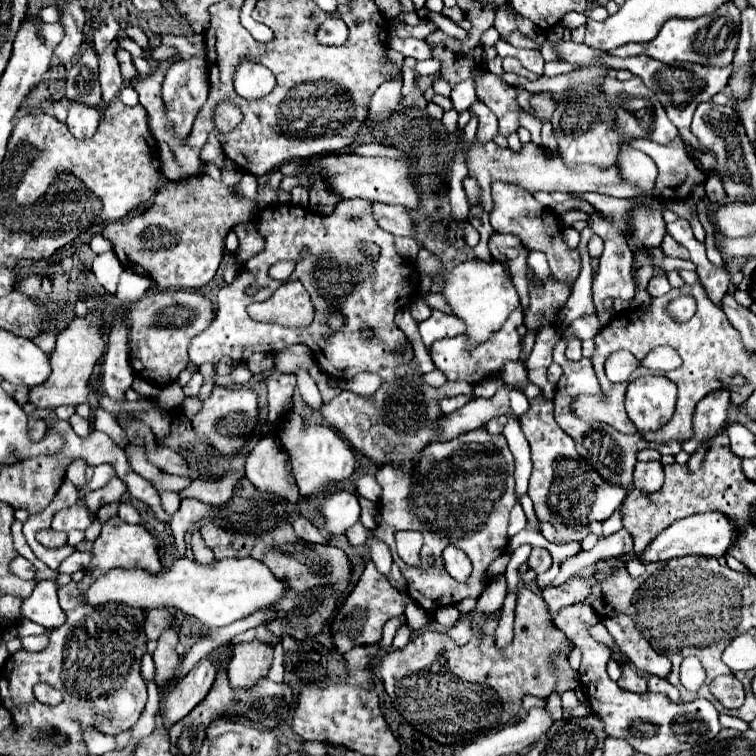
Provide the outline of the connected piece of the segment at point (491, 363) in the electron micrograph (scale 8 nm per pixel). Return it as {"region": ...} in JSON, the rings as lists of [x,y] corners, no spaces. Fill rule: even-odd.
{"region":[[[518,308],[512,312],[508,322],[496,334],[492,334],[492,338],[488,338],[484,344],[468,348],[464,336],[444,338],[432,344],[430,358],[434,366],[448,376],[448,380],[466,380],[470,384],[478,384],[484,378],[496,378],[496,374],[504,370],[506,360],[520,360],[520,354],[522,354],[522,340],[518,334],[520,324],[522,324],[522,310]]]}

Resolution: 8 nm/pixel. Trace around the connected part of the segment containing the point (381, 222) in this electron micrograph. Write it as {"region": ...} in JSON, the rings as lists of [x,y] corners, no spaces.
{"region":[[[374,204],[374,218],[382,230],[394,236],[416,236],[416,224],[404,206]]]}

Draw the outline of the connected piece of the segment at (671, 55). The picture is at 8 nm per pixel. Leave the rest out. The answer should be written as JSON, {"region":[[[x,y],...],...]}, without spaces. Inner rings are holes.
{"region":[[[730,2],[724,4],[716,14],[708,14],[704,18],[672,18],[668,20],[660,34],[652,42],[644,42],[644,54],[650,58],[656,58],[660,62],[694,62],[702,66],[730,66],[732,56],[738,42],[738,30],[740,30],[740,10]]]}

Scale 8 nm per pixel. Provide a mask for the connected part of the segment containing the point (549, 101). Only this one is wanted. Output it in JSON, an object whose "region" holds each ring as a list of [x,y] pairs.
{"region":[[[532,94],[530,102],[536,108],[536,114],[534,114],[536,118],[540,118],[542,122],[550,120],[550,116],[552,116],[552,112],[556,108],[556,100],[552,98],[552,94]]]}

